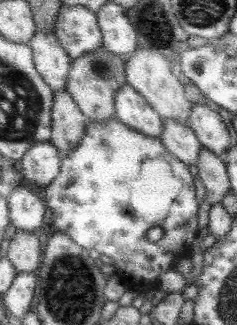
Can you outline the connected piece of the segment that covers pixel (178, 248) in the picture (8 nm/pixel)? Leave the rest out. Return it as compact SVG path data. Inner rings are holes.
M118 117L110 119L108 122L89 121L88 129L86 129L85 137L81 140L81 144L73 150L72 153L63 155L61 173L52 181L47 187L46 203L47 206L53 211L53 222L58 227L60 233L69 234L74 242L77 242L82 248L86 250L96 250L98 253L104 254L116 262L118 266L118 276L131 287L137 287L142 278L148 278L150 274L156 276L156 262L160 260L160 254L164 254L166 258L186 257L186 248L190 246L190 242L194 240L196 234L196 198L194 198L194 186L192 186L192 176L186 170L186 166L182 161L174 158L170 151L167 151L164 144L157 138L146 136L142 131L130 128L125 122L122 122ZM150 228L160 228L162 230L162 237L155 241L150 242L146 239L146 232Z

